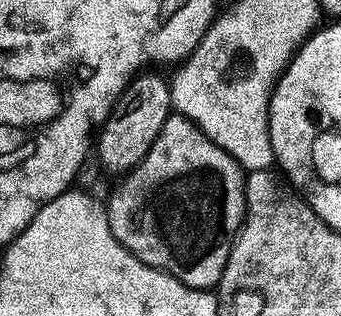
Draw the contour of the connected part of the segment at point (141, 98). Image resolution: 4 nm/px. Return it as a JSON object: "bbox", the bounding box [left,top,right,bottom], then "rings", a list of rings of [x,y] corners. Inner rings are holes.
{"bbox":[96,72,172,176],"rings":[[[142,72],[131,78],[126,91],[120,95],[110,115],[106,117],[96,134],[96,154],[106,170],[111,170],[117,176],[125,175],[140,164],[152,148],[156,136],[160,136],[160,128],[164,128],[164,120],[172,113],[170,100],[170,82],[157,78],[154,72]]]}

